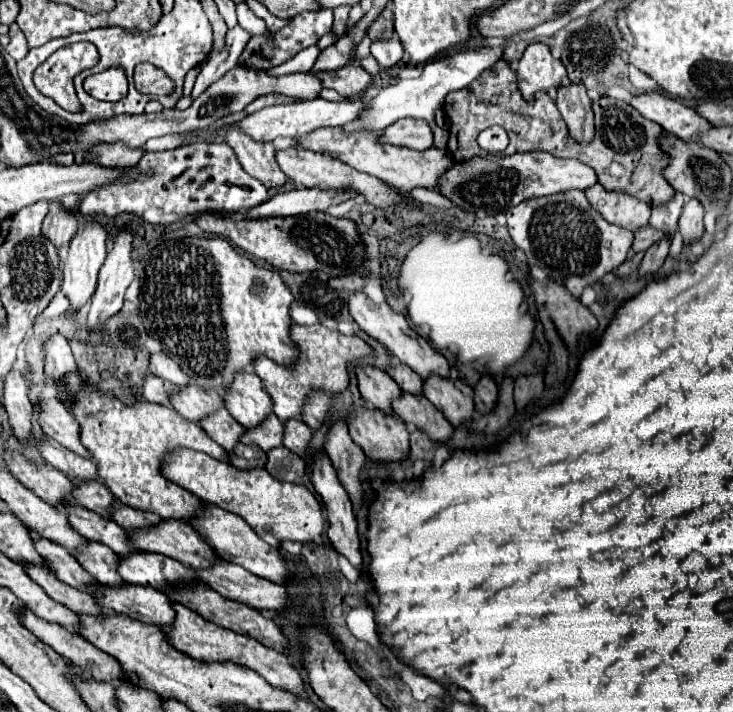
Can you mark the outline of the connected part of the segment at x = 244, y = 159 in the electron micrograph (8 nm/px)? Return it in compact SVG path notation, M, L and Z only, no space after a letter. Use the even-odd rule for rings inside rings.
M233 126L225 134L225 144L233 148L241 168L249 176L261 180L261 184L267 188L281 188L285 182L289 182L287 176L277 168L275 148L271 142L257 142L241 132L241 128Z

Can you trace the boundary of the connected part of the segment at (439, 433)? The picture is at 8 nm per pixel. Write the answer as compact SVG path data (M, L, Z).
M403 392L391 404L391 408L403 422L427 432L431 440L445 442L453 434L453 426L449 424L449 420L445 420L445 416L425 396Z

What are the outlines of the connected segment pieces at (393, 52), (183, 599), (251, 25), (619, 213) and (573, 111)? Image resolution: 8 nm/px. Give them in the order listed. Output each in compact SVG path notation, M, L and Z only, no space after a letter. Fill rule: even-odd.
M387 38L387 40L373 40L371 42L371 54L379 62L379 66L389 68L397 64L403 56L403 46L399 38Z
M193 584L193 588L185 590L185 588L177 588L175 594L167 594L171 602L179 602L183 606L189 606L193 612L197 612L199 616L203 616L205 620L213 620L213 624L219 624L223 628L229 628L233 632L239 632L239 634L245 634L249 638L255 638L259 640L263 646L269 646L273 650L279 650L279 652L287 652L287 638L283 636L283 632L277 628L277 624L269 618L265 618L259 610L255 608L249 608L245 604L239 604L239 602L233 602L233 600L227 600L223 598L221 594L209 590L209 588L197 588L197 584Z
M245 2L237 4L237 18L239 18L239 26L245 28L247 32L251 32L253 36L255 36L255 34L265 34L265 32L269 32L269 30L265 28L265 22L261 22L257 16L253 16L253 12L249 10L249 6L247 6Z
M595 184L593 188L587 188L587 198L591 206L609 222L617 224L629 230L637 230L647 226L649 216L651 216L651 206L629 196L629 194L619 194L619 192L609 192Z
M563 84L557 88L555 104L569 126L569 134L575 140L589 142L593 138L593 110L591 100L581 84Z

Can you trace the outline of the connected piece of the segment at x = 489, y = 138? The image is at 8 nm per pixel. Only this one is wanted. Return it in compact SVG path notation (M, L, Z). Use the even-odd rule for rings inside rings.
M489 126L479 134L479 146L485 152L503 152L507 148L507 132L501 126Z

